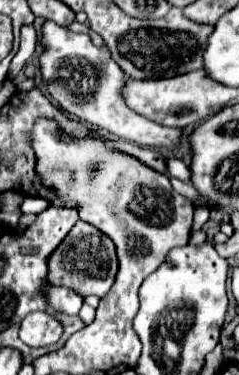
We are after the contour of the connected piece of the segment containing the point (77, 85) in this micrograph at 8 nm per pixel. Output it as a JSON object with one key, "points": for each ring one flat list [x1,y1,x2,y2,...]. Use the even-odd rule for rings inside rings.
{"points":[[45,20,41,26,41,46,43,52,39,56,39,68,43,76,43,84,47,86,51,98,73,117,88,122,92,128,107,130,109,134,133,140,141,146,177,146,181,130,167,128,155,124,131,108,127,108,119,90,125,74,111,60,109,50,93,46,87,34,71,32,63,26,57,26,51,20],[103,66,105,66,105,82,103,82]]}

